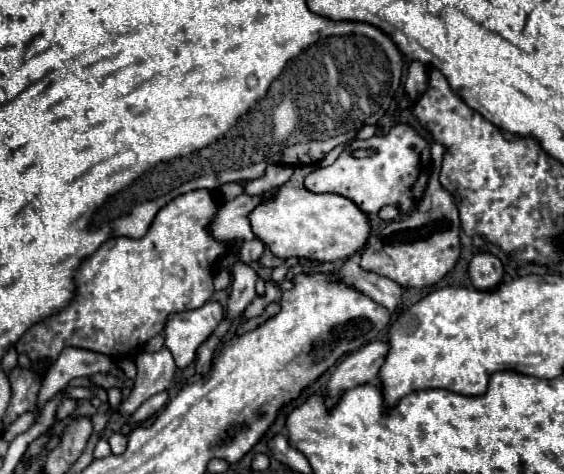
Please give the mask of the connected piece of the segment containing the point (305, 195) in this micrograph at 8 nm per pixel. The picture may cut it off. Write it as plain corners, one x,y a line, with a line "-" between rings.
296,166
293,178
279,186
273,196
253,208
249,222
253,234
279,258
291,256
317,262
337,262
355,254
369,236
367,216
349,200
337,194
315,194
304,186
304,178
315,166

